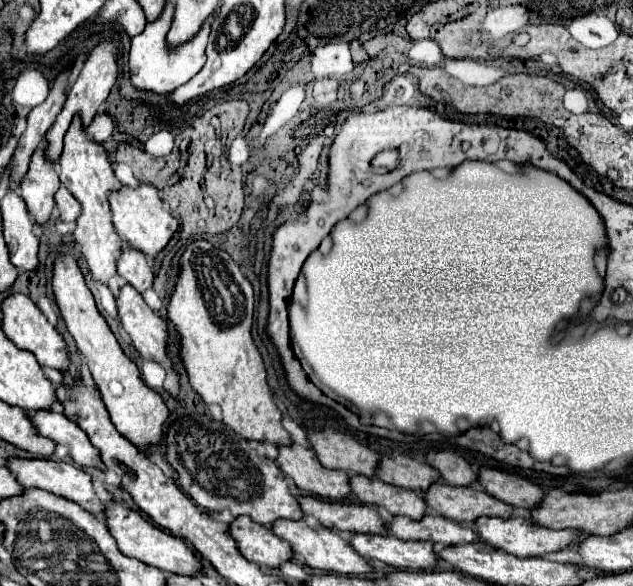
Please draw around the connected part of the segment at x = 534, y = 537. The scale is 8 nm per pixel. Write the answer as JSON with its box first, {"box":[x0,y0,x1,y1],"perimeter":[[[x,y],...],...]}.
{"box":[474,517,580,557],"perimeter":[[[478,517],[474,521],[474,529],[478,531],[478,539],[482,543],[488,543],[490,547],[498,547],[510,555],[518,557],[538,557],[544,553],[552,553],[558,549],[564,549],[566,545],[576,543],[580,531],[554,531],[546,527],[538,527],[530,523],[526,517],[510,517],[510,519],[498,519],[498,517]]]}

